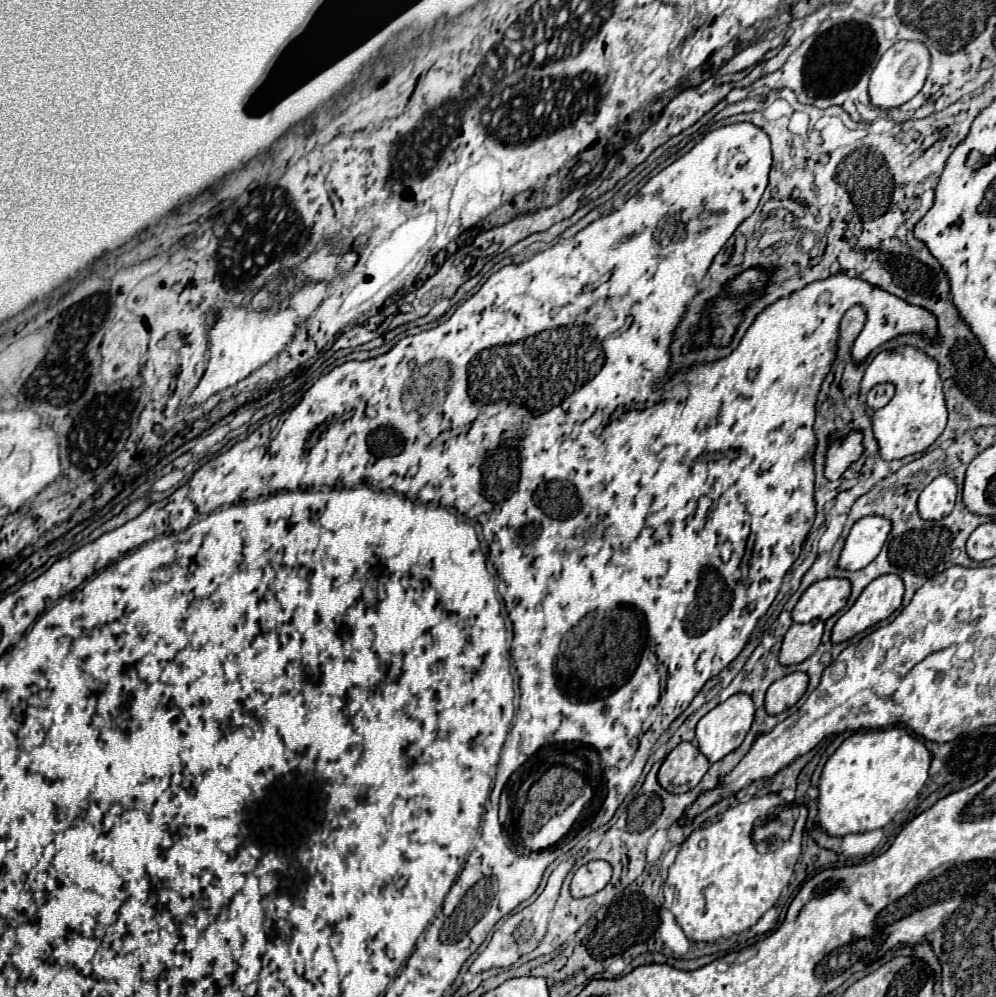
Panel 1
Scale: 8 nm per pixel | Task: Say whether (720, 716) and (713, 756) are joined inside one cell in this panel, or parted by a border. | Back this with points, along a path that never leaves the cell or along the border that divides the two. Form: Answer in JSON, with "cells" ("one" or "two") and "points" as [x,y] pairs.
{"cells":"one","points":[[718,750]]}

